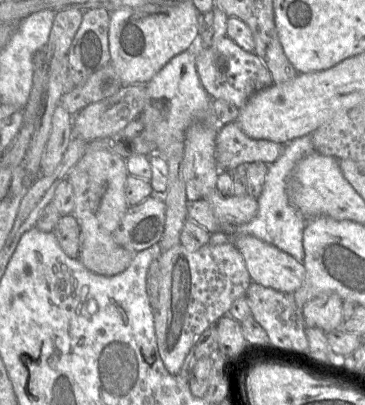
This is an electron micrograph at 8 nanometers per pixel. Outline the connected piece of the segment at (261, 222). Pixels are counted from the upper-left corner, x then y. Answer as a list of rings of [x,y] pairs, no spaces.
[[[311,135],[296,138],[284,145],[281,156],[268,165],[262,192],[257,198],[258,211],[256,216],[248,223],[235,227],[235,233],[254,236],[278,249],[286,252],[302,263],[304,260],[303,231],[306,219],[292,205],[289,196],[289,186],[292,174],[297,163],[307,155],[316,152]]]

